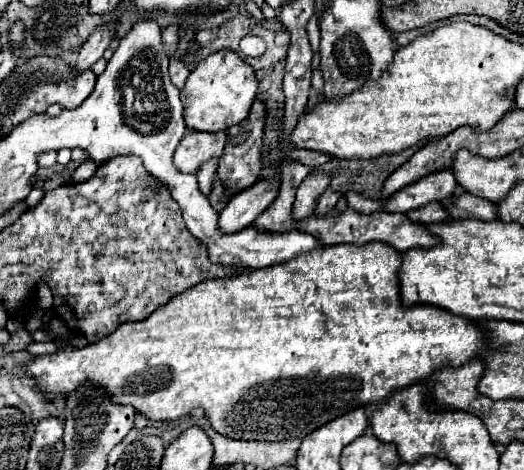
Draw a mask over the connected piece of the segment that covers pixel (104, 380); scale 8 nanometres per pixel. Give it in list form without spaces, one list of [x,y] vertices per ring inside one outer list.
[[[369,242],[363,246],[355,244],[337,244],[337,246],[325,246],[311,252],[303,252],[295,256],[293,260],[287,260],[283,264],[275,264],[263,270],[251,270],[245,274],[229,276],[229,278],[209,278],[199,282],[193,288],[187,288],[181,292],[181,296],[171,298],[165,306],[159,306],[151,316],[139,322],[125,322],[121,324],[113,334],[105,336],[103,340],[95,340],[83,348],[61,348],[53,354],[37,356],[29,360],[23,368],[25,372],[35,380],[37,390],[47,398],[53,400],[57,396],[67,398],[71,392],[75,392],[83,384],[99,386],[107,392],[107,396],[113,400],[113,404],[131,404],[135,412],[143,414],[149,420],[159,422],[173,422],[181,416],[187,416],[191,408],[203,408],[205,416],[209,418],[211,426],[221,434],[229,436],[233,440],[263,440],[263,442],[279,442],[289,438],[305,438],[315,428],[327,424],[329,420],[347,414],[351,408],[363,406],[363,404],[381,404],[385,398],[389,398],[391,392],[399,388],[407,388],[415,382],[421,382],[429,378],[435,370],[453,364],[465,364],[473,356],[479,356],[487,350],[487,334],[471,320],[455,316],[443,308],[417,304],[411,308],[405,308],[399,300],[399,282],[397,282],[397,268],[401,266],[401,254],[395,252],[391,246],[383,242]]]

